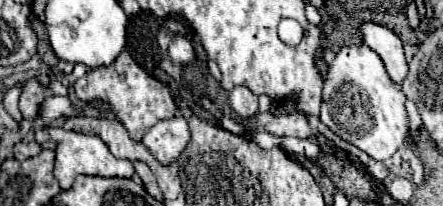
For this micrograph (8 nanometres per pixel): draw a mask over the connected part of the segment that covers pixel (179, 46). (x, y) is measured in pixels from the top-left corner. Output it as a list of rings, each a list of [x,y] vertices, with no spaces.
[[[174,35],[172,41],[170,41],[168,51],[170,51],[170,57],[172,57],[174,63],[182,63],[184,65],[184,63],[194,61],[194,47],[184,35]]]

